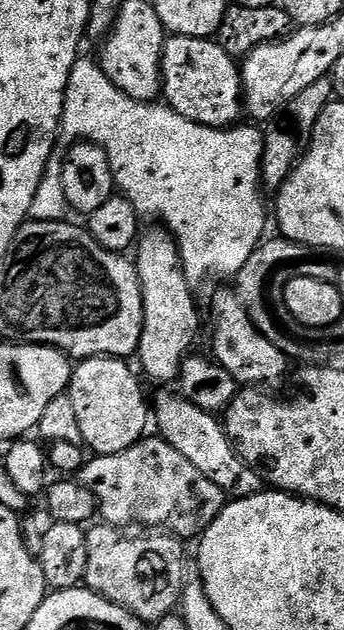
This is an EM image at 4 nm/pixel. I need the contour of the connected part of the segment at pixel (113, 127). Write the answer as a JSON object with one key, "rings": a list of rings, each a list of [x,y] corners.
{"rings":[[[79,57],[69,74],[57,144],[31,203],[29,219],[55,223],[70,216],[63,188],[65,158],[74,143],[95,143],[107,153],[116,190],[135,205],[138,216],[165,222],[164,230],[177,243],[190,284],[198,285],[216,271],[237,276],[267,235],[261,182],[264,130],[257,125],[199,125],[168,105],[135,101],[111,85],[96,58],[85,58]]]}

